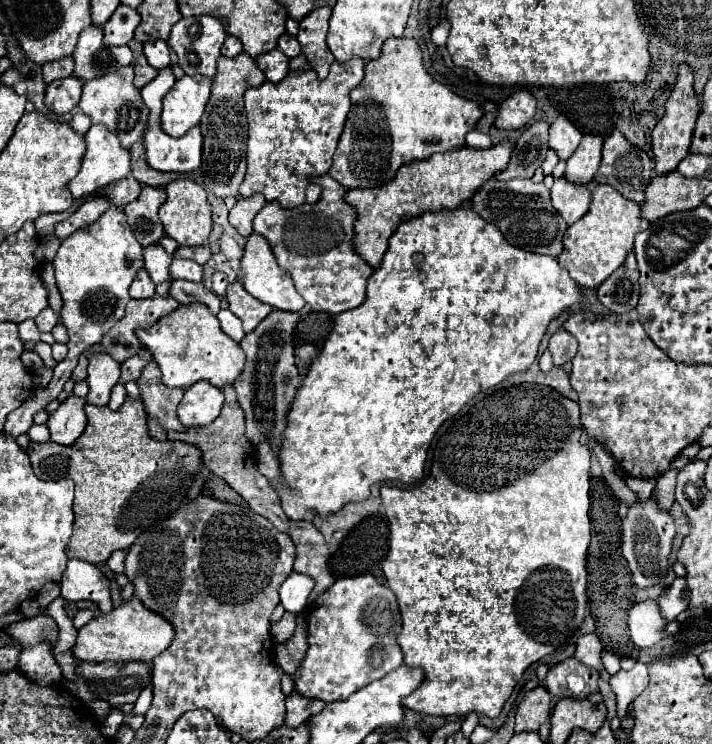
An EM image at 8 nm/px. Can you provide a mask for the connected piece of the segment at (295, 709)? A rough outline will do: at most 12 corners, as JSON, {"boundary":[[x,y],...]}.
{"boundary":[[286,697],[286,725],[298,727],[324,703]]}

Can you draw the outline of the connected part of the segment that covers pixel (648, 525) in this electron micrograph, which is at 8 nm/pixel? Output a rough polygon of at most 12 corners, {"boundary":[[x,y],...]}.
{"boundary":[[654,497],[628,507],[622,555],[640,589],[668,575],[676,529]]}

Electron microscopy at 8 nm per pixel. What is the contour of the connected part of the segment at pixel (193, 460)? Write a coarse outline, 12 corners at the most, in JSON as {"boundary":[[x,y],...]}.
{"boundary":[[142,401],[86,405],[34,473],[76,483],[66,555],[104,563],[186,497],[200,451],[144,431]]}

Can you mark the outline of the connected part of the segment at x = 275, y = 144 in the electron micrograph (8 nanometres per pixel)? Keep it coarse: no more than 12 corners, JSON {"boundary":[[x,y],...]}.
{"boundary":[[364,61],[244,93],[238,197],[320,199]]}

